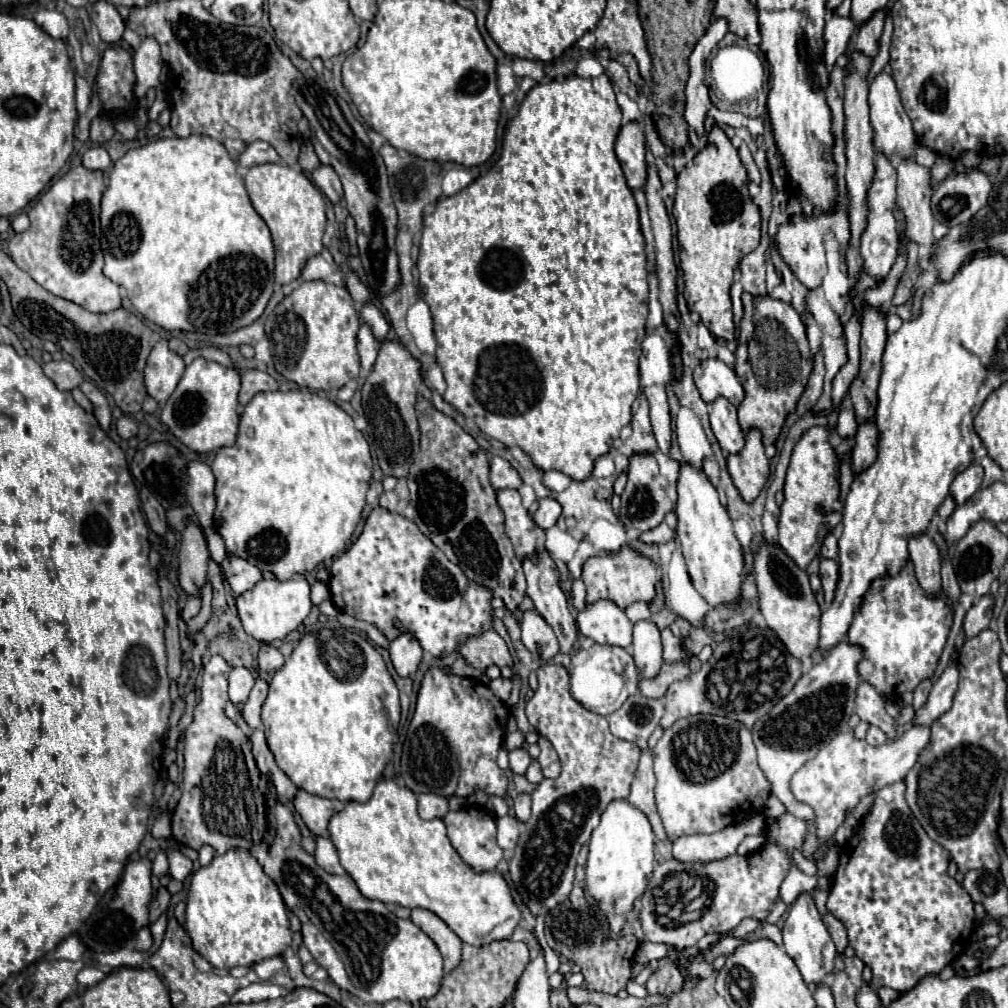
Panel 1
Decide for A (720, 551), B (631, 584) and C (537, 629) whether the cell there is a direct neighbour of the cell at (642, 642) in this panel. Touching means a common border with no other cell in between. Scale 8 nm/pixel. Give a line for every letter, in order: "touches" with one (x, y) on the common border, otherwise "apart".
A: apart
B: apart
C: apart

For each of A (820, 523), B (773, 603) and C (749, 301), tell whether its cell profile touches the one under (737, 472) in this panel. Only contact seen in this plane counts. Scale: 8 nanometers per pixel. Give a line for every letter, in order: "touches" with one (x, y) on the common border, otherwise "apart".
A: apart
B: apart
C: touches (759, 431)

